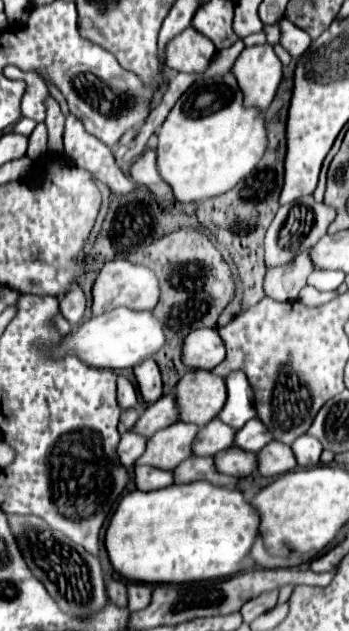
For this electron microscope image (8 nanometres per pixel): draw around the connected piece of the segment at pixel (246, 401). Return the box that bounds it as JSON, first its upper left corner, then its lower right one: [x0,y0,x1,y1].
[220,371,256,429]

